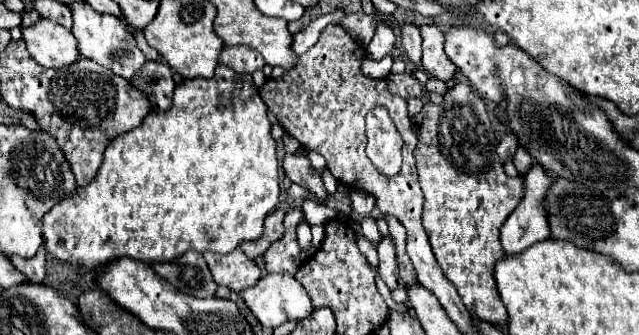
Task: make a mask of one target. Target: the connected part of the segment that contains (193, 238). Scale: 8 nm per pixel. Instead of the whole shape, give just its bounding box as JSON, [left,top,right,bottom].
[44,65,280,271]

